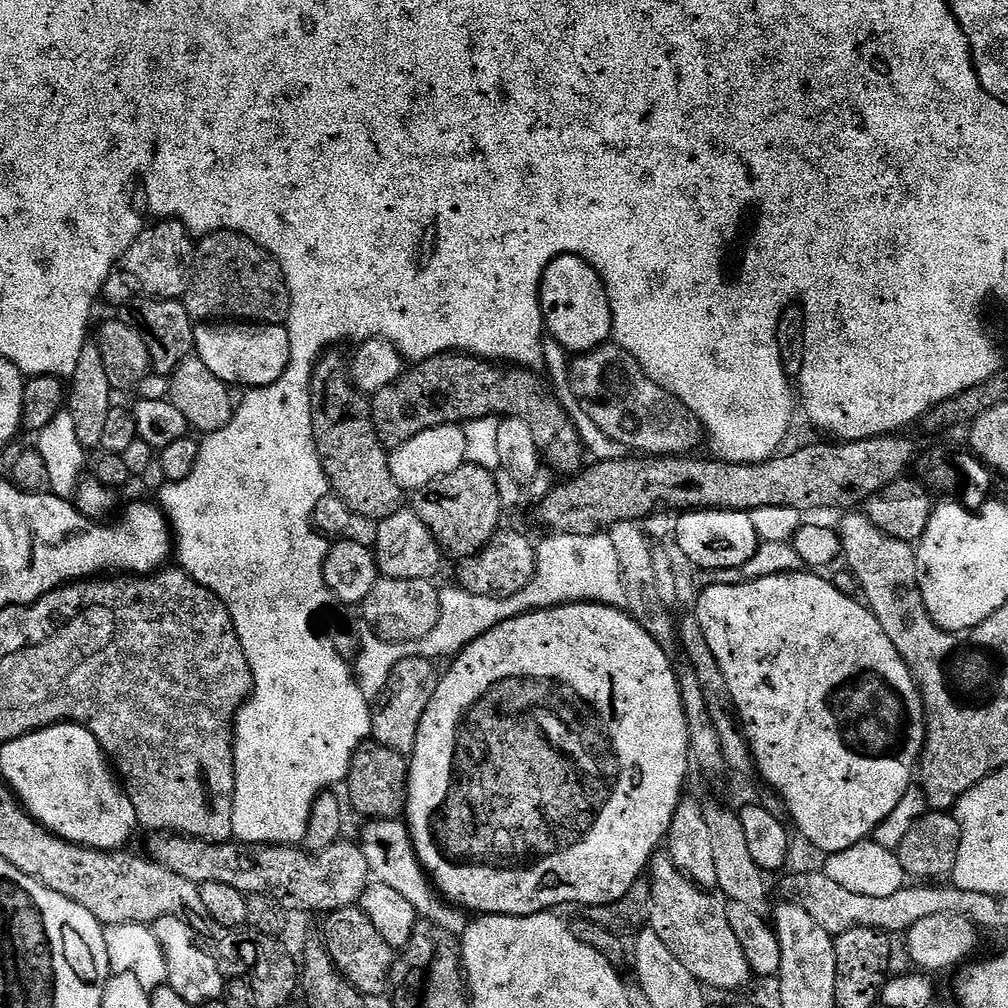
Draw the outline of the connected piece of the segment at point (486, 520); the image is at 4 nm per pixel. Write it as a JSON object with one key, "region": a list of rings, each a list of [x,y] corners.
{"region":[[[466,462],[458,470],[454,470],[454,474],[442,474],[442,478],[434,478],[434,482],[430,482],[430,486],[422,486],[417,492],[411,493],[410,508],[430,530],[441,553],[445,557],[453,556],[453,561],[456,562],[478,554],[478,550],[482,550],[482,546],[486,546],[486,542],[490,542],[490,538],[501,527],[502,509],[493,469],[483,468],[477,464]]]}

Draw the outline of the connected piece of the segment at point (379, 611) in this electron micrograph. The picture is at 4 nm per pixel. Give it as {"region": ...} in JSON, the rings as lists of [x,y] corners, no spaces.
{"region":[[[381,578],[366,594],[362,619],[373,628],[378,638],[388,643],[410,643],[430,634],[440,613],[440,588],[432,580],[389,580]]]}

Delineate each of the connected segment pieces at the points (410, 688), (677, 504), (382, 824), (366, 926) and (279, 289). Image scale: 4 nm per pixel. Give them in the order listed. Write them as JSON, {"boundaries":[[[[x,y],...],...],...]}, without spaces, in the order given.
{"boundaries":[[[[422,657],[406,658],[398,662],[380,696],[371,705],[371,739],[375,743],[390,746],[390,750],[411,757],[414,742],[418,738],[418,726],[422,722],[422,714],[426,714],[426,706],[430,706],[430,698],[434,698],[438,679],[436,668],[437,665],[433,661]]],[[[889,434],[886,436],[871,436],[870,438],[866,438],[865,440],[850,440],[847,442],[828,442],[832,444],[808,444],[805,446],[805,448],[800,448],[797,450],[797,452],[788,452],[785,451],[783,454],[777,454],[772,457],[771,460],[763,460],[760,464],[731,464],[730,462],[726,462],[725,460],[717,460],[715,458],[707,458],[708,460],[692,460],[696,458],[689,458],[687,455],[683,456],[658,456],[655,458],[625,458],[623,460],[616,460],[616,461],[600,461],[597,460],[595,462],[589,463],[587,467],[585,467],[583,470],[575,473],[571,478],[565,479],[563,482],[564,484],[560,484],[557,486],[556,489],[553,490],[553,492],[548,492],[544,496],[544,501],[540,504],[540,520],[542,523],[545,524],[547,531],[549,533],[564,533],[566,535],[590,535],[592,533],[599,533],[601,530],[609,530],[613,526],[615,526],[618,522],[626,522],[627,520],[640,522],[645,516],[651,515],[653,512],[657,511],[657,509],[660,510],[723,510],[725,512],[746,512],[751,513],[754,510],[761,508],[762,506],[786,506],[787,508],[793,508],[794,510],[798,510],[801,514],[808,514],[808,512],[816,512],[819,510],[819,508],[840,508],[839,510],[852,510],[855,509],[857,506],[863,505],[870,497],[872,497],[874,494],[878,494],[878,490],[882,490],[886,486],[890,486],[894,481],[901,479],[905,475],[904,472],[913,467],[914,461],[918,455],[918,448],[915,448],[914,445],[911,444],[910,441],[907,440],[906,437],[904,437],[904,434]]],[[[369,820],[363,825],[358,843],[362,854],[366,856],[366,866],[371,879],[378,884],[391,886],[401,898],[407,898],[410,906],[414,906],[420,920],[428,920],[437,924],[450,935],[460,938],[470,923],[469,917],[461,909],[449,906],[432,887],[428,873],[420,865],[416,851],[412,845],[412,836],[408,833],[407,823],[399,820]]],[[[353,906],[327,913],[322,939],[334,966],[366,998],[380,996],[389,991],[394,963],[394,949],[378,934],[374,922],[363,907]]],[[[211,232],[195,245],[190,260],[188,289],[182,302],[193,322],[247,322],[250,324],[284,324],[290,314],[288,284],[279,264],[250,238],[237,232]]]]}

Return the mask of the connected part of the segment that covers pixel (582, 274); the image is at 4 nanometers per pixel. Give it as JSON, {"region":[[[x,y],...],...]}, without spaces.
{"region":[[[559,256],[546,266],[540,279],[540,314],[547,335],[568,354],[583,354],[609,343],[612,311],[602,278],[577,256]]]}

